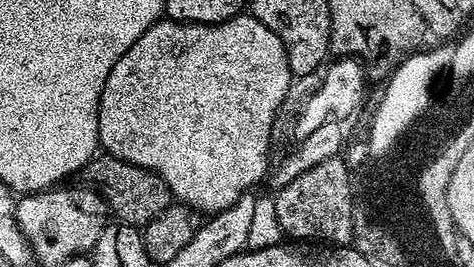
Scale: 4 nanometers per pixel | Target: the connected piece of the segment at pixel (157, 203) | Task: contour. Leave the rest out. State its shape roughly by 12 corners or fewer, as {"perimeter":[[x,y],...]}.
{"perimeter":[[108,153],[79,179],[138,229],[175,203],[155,172]]}

